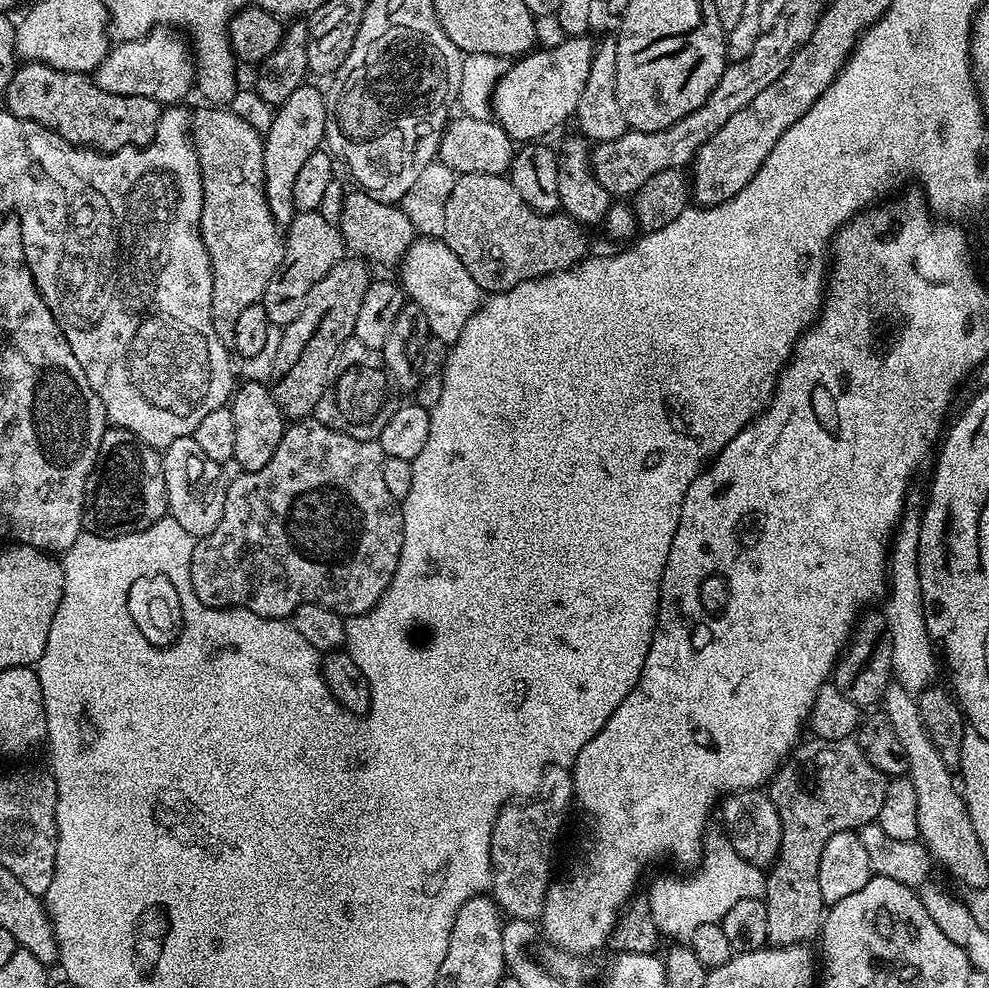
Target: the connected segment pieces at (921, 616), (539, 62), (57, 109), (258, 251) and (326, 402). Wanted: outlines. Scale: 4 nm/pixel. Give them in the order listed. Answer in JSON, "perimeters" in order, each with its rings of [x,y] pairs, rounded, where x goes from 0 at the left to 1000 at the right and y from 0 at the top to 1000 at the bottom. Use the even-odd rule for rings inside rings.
{"perimeters":[[[[925,500],[919,501],[914,520],[910,524],[900,552],[900,602],[896,607],[896,612],[898,611],[896,631],[900,638],[900,646],[904,650],[904,670],[902,671],[904,686],[917,700],[923,702],[929,702],[935,696],[947,691],[946,668],[948,672],[947,657],[936,638],[932,589],[928,581],[928,545],[930,544],[931,521],[931,503],[929,506]]],[[[595,34],[575,36],[559,49],[539,51],[511,72],[497,93],[497,113],[502,124],[510,129],[518,143],[545,143],[565,126],[573,121],[575,124],[581,118],[584,99],[588,99],[588,91],[593,91],[593,79],[603,54],[603,45],[597,37]]],[[[24,63],[16,70],[10,83],[3,90],[7,112],[23,121],[33,121],[55,132],[67,144],[83,150],[95,150],[99,154],[118,154],[121,150],[132,150],[151,146],[160,132],[164,107],[158,101],[143,97],[111,95],[97,86],[92,76],[83,73],[64,73],[46,65]]],[[[206,107],[192,117],[194,146],[198,149],[202,175],[204,176],[204,221],[202,236],[212,257],[214,270],[214,305],[212,322],[216,326],[216,338],[228,350],[237,346],[237,333],[245,314],[260,307],[269,294],[269,285],[277,281],[277,273],[285,265],[287,239],[284,228],[273,217],[273,209],[267,195],[267,143],[257,128],[241,118],[226,107]]],[[[387,371],[352,372],[342,381],[335,386],[326,403],[322,403],[317,424],[363,445],[383,445],[386,431],[394,427],[398,412],[397,394]]]]}

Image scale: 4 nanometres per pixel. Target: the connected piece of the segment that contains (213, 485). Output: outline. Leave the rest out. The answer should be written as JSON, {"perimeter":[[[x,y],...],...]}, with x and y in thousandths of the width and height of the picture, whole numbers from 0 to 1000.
{"perimeter":[[[197,440],[185,441],[176,447],[172,447],[172,451],[165,454],[164,465],[166,468],[166,487],[170,497],[170,516],[173,525],[178,526],[180,532],[184,532],[184,536],[188,536],[196,545],[212,540],[216,536],[216,532],[220,532],[226,515],[229,490],[225,485],[222,487],[223,471],[217,470],[212,464],[208,464],[207,457],[200,451]]]}

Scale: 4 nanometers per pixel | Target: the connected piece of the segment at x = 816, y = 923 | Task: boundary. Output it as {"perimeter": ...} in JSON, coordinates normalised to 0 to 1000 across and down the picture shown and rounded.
{"perimeter":[[[818,748],[818,753],[810,752],[801,764],[789,774],[779,793],[775,804],[781,810],[783,820],[791,836],[791,852],[789,863],[785,866],[775,887],[772,906],[775,917],[775,941],[777,955],[786,960],[794,960],[800,955],[813,955],[830,946],[835,926],[835,916],[831,909],[831,900],[827,898],[827,872],[831,872],[831,859],[843,844],[860,842],[886,833],[888,820],[892,820],[892,808],[896,808],[896,796],[899,786],[893,785],[884,775],[880,775],[880,767],[866,752],[865,748],[830,749]]]}

